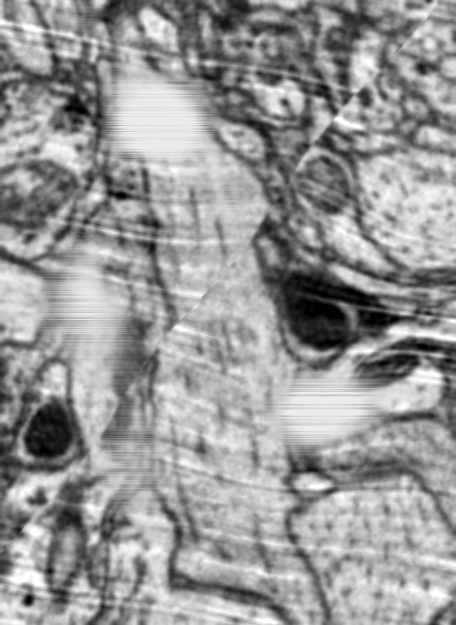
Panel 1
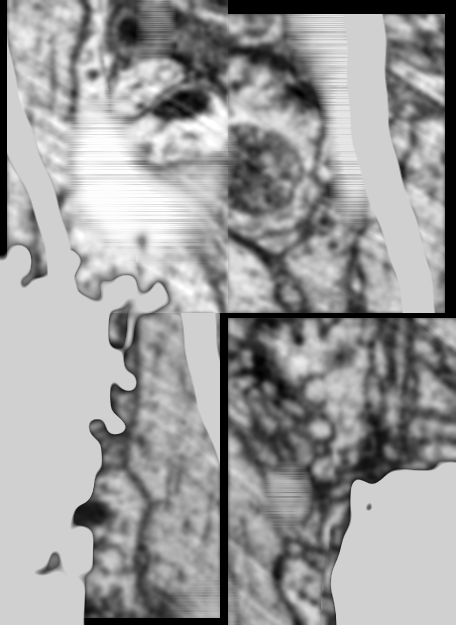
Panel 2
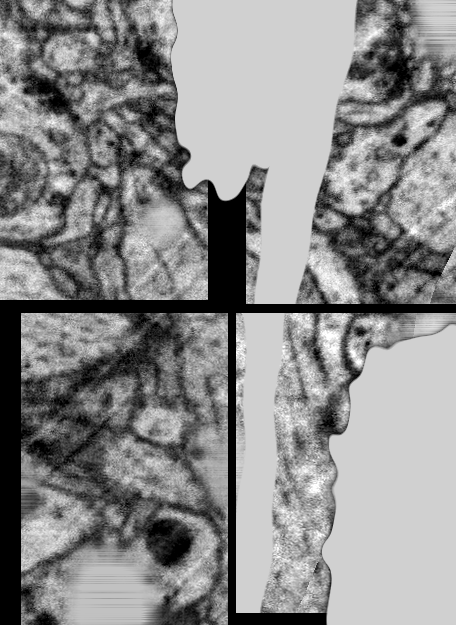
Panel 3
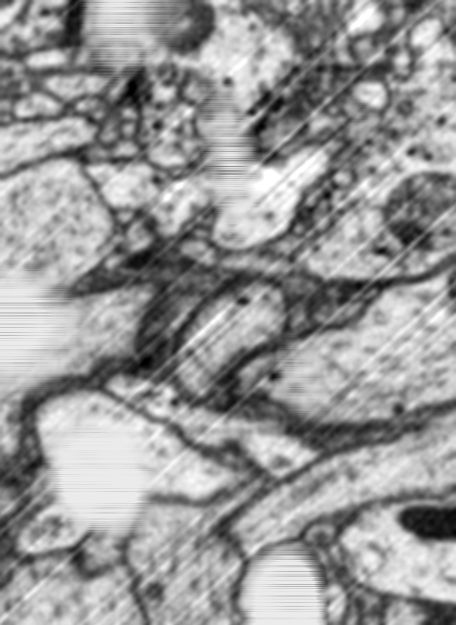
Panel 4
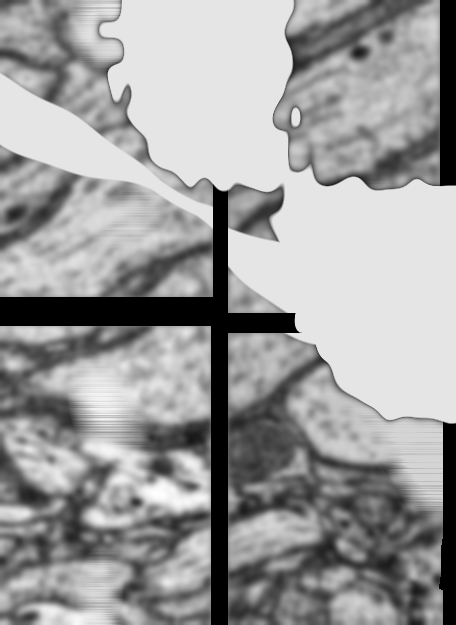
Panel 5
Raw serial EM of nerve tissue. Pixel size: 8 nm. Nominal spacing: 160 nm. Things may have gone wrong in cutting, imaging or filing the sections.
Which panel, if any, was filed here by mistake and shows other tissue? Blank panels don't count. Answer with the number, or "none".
none

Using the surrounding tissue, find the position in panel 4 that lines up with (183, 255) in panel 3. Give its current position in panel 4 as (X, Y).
(232, 291)

